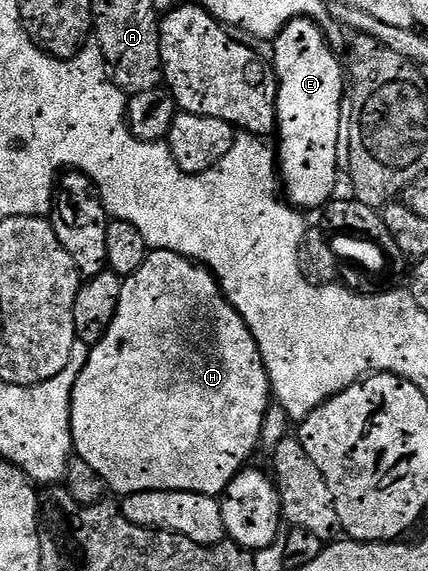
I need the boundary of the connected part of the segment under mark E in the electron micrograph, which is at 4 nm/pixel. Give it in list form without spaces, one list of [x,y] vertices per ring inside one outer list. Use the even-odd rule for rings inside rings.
[[[307,17],[293,19],[273,39],[275,79],[279,82],[279,98],[275,104],[277,114],[277,165],[281,170],[281,185],[285,197],[294,208],[322,210],[336,196],[335,184],[341,169],[341,130],[345,125],[345,65],[337,58],[336,50],[327,42],[319,26]]]

